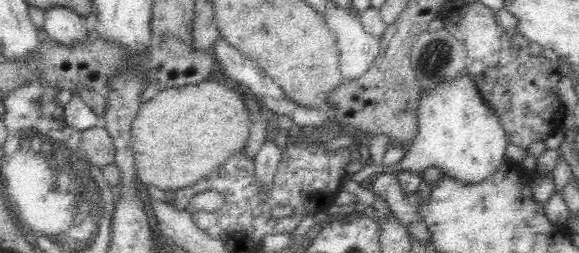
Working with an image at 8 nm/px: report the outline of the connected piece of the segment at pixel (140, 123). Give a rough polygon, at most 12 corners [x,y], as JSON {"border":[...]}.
{"border":[[162,88],[131,127],[136,175],[192,186],[242,152],[242,91]]}

